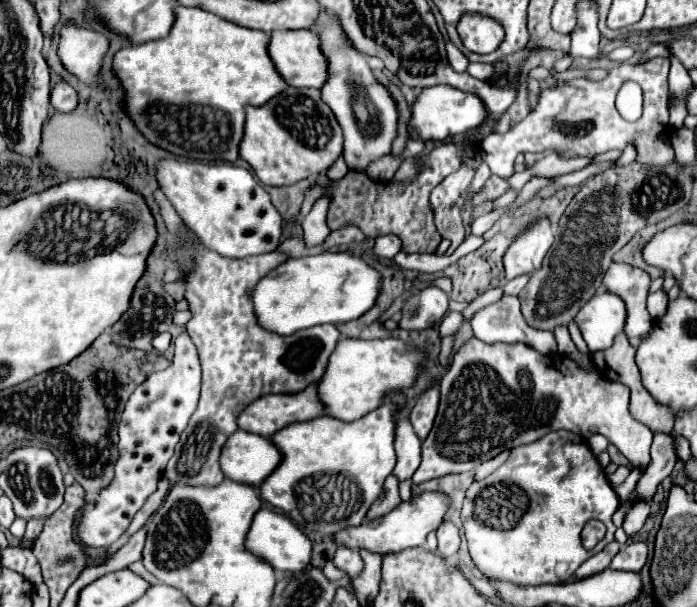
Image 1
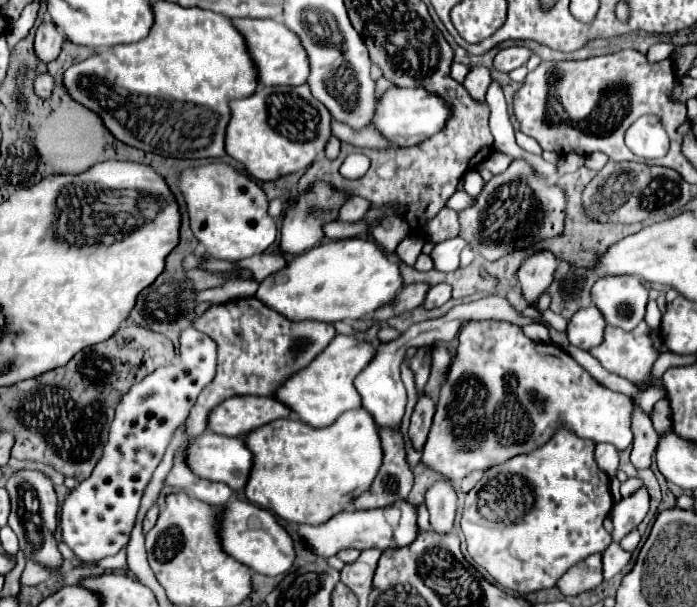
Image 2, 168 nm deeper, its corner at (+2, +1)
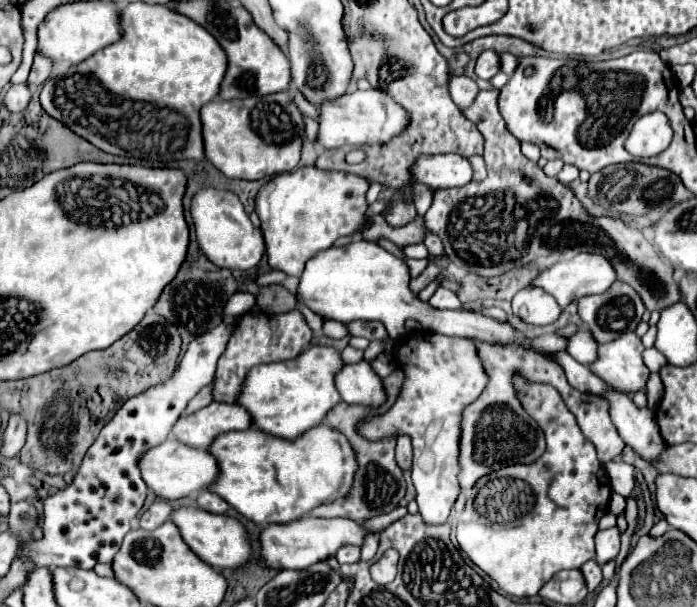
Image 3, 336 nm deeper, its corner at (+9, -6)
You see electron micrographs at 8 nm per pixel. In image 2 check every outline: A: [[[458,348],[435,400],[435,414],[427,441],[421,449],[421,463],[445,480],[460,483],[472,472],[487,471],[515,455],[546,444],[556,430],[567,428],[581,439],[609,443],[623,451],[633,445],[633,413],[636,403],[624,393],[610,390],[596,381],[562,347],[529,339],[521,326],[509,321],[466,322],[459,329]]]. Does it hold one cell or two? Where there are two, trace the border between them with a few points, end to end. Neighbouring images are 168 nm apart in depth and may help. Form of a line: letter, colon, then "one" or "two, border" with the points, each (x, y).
A: one

